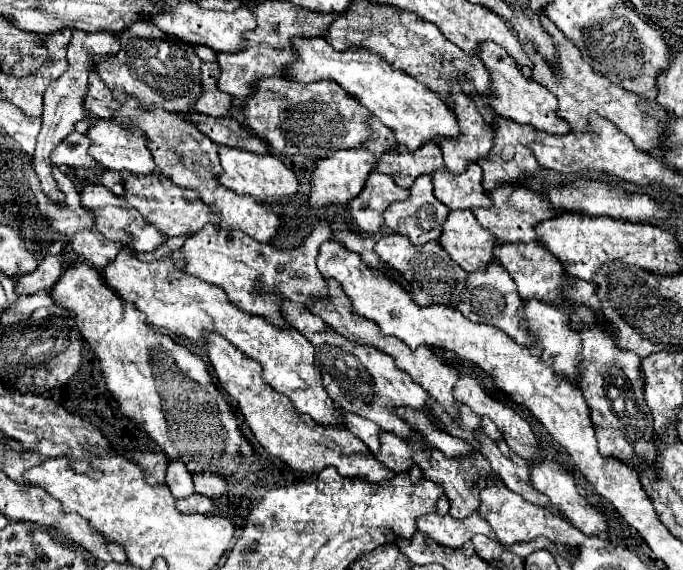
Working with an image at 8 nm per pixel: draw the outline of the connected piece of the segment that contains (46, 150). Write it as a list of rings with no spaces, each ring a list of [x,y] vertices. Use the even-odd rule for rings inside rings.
[[[72,32],[72,40],[66,48],[66,58],[68,58],[68,68],[66,72],[52,84],[48,84],[48,90],[44,92],[44,114],[42,114],[42,130],[38,134],[38,144],[34,152],[34,170],[40,176],[42,190],[56,202],[62,202],[64,194],[58,190],[56,180],[52,178],[50,170],[50,152],[68,136],[74,132],[74,124],[86,116],[84,110],[84,96],[86,96],[86,82],[88,82],[88,72],[92,70],[94,62],[90,58],[92,54],[116,54],[120,50],[120,42],[116,36],[110,32]]]

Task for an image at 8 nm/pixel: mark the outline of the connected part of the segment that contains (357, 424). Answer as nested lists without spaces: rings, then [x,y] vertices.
[[[342,412],[342,420],[346,422],[346,428],[350,432],[354,432],[372,452],[378,452],[380,448],[380,426],[376,426],[374,422],[368,422],[366,418],[352,414],[352,412]]]

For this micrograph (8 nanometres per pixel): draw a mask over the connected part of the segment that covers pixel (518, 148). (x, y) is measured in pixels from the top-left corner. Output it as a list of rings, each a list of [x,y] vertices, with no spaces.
[[[496,116],[496,126],[494,126],[494,148],[490,150],[488,158],[482,158],[478,162],[478,166],[482,168],[482,186],[486,192],[492,192],[498,184],[504,184],[504,182],[514,182],[518,180],[520,176],[524,174],[534,174],[540,170],[532,150],[528,148],[528,142],[534,140],[536,136],[536,130],[532,126],[522,126],[522,124],[516,124],[512,120],[506,120],[502,116]]]

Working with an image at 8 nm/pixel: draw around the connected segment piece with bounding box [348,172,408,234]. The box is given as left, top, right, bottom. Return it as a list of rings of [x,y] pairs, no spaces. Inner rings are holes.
[[[372,172],[362,192],[348,204],[348,210],[354,224],[362,232],[372,234],[378,232],[380,226],[384,224],[382,212],[388,208],[388,204],[404,198],[408,198],[408,190],[396,186],[390,176]]]

